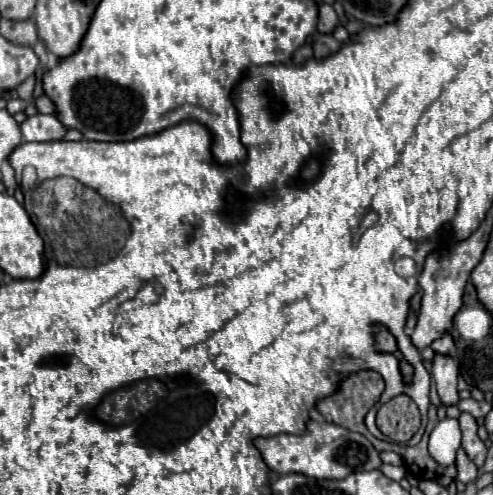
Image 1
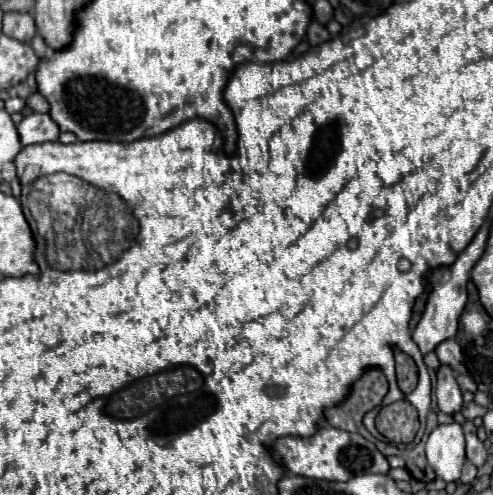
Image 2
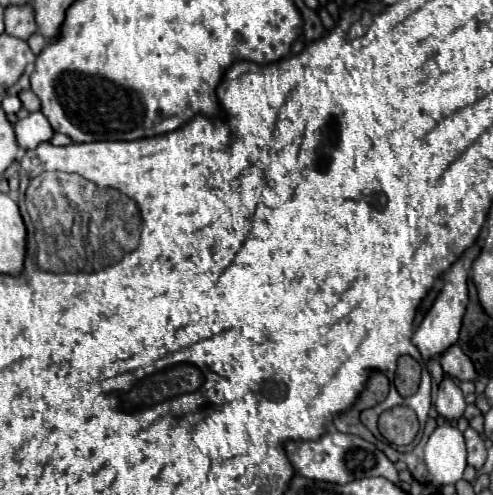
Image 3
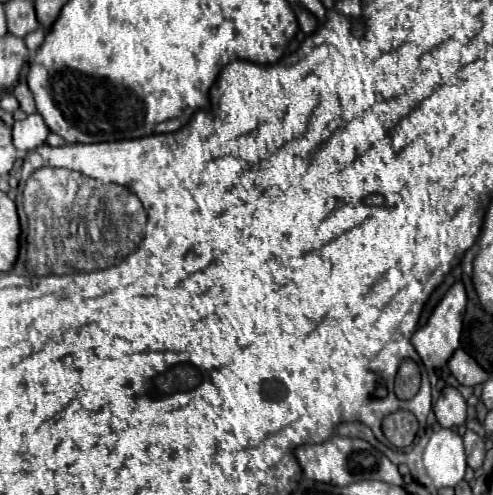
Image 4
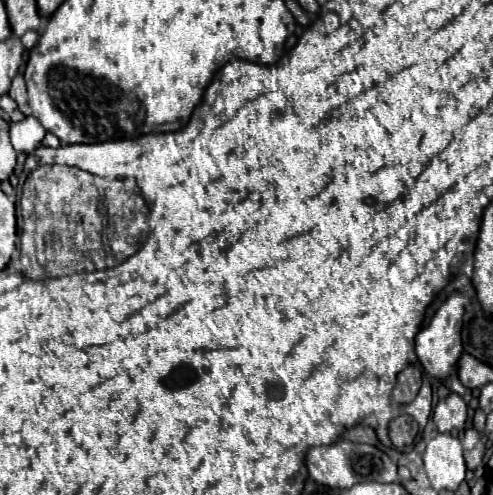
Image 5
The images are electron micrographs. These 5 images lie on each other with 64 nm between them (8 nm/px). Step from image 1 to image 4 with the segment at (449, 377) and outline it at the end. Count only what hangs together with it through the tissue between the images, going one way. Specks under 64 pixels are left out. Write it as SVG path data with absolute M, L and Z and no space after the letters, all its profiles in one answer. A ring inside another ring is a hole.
M444 386L438 402L434 404L434 414L444 428L456 428L466 420L466 400L458 388Z

